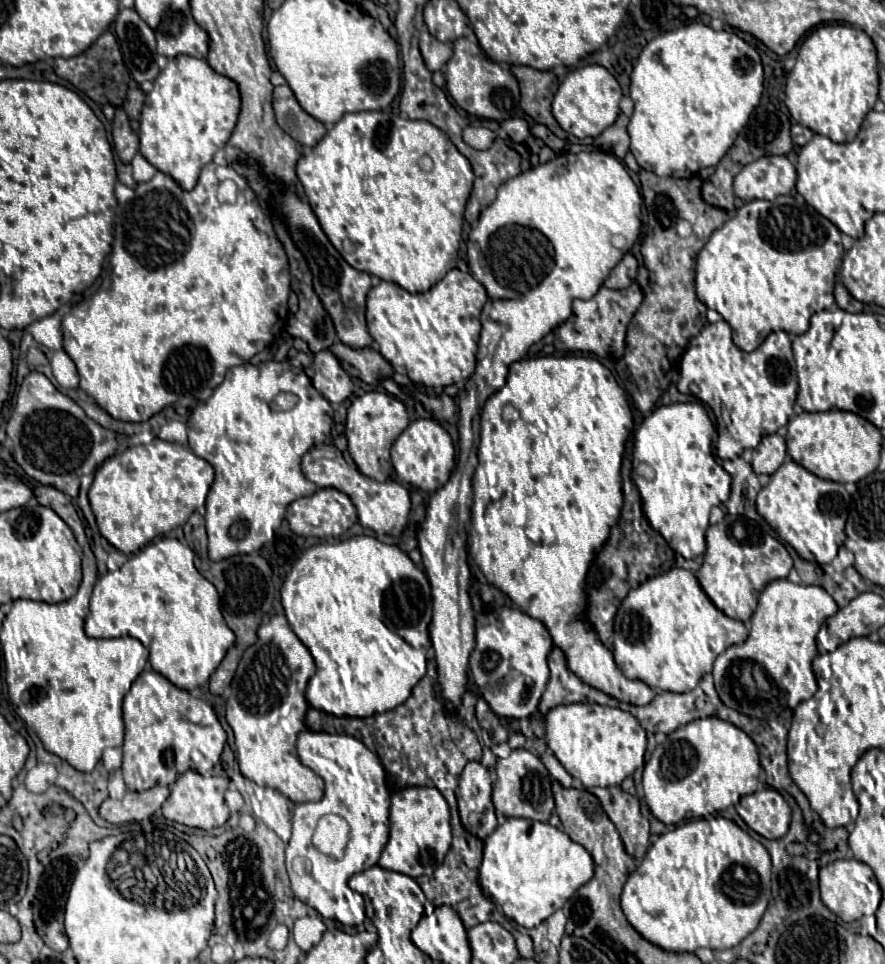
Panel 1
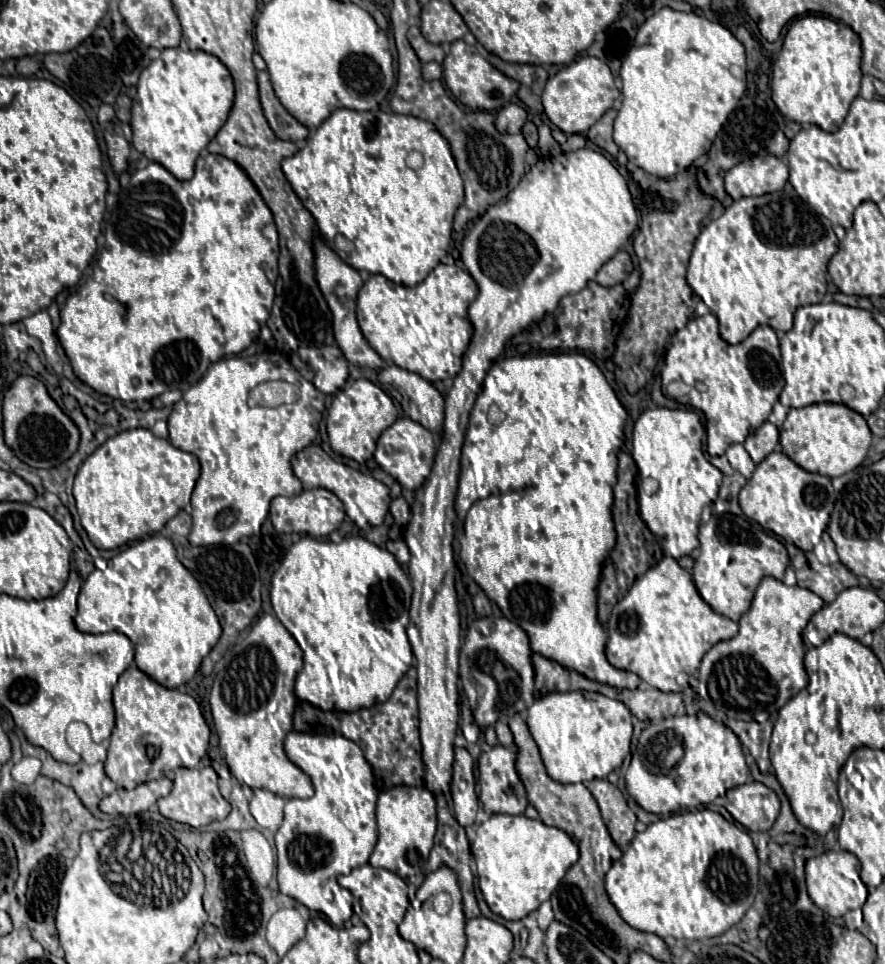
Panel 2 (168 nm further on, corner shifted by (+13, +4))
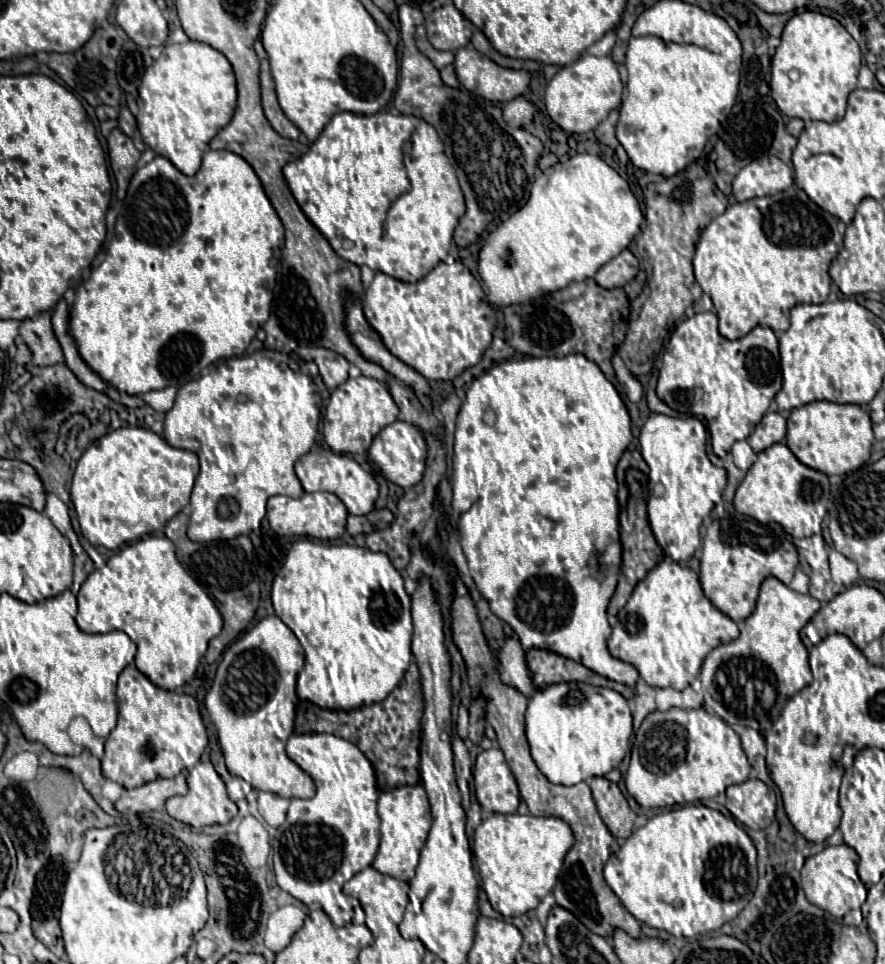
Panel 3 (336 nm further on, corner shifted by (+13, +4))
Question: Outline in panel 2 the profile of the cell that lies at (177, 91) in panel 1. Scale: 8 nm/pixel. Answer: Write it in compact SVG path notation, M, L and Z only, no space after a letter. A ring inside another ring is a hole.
M166 48L160 58L154 60L146 70L142 70L136 85L138 95L132 103L130 126L133 136L131 144L140 154L144 154L150 162L162 164L170 174L178 180L190 180L194 174L194 162L202 148L216 136L222 124L228 118L228 112L234 102L234 84L228 68L212 54L202 50L182 50L182 48Z

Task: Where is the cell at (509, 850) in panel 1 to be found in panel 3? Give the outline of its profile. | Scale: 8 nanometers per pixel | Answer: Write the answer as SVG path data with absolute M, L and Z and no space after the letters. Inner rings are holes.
M492 814L474 834L474 858L482 888L494 910L504 918L522 916L536 908L540 900L552 892L562 870L566 852L574 844L570 826L554 816L520 816L520 814Z

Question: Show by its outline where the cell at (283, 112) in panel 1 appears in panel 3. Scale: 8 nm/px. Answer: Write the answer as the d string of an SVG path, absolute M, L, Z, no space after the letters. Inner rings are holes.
M262 60L262 66L260 66L260 84L262 84L262 106L264 106L264 114L266 114L268 122L272 124L272 128L280 136L296 140L300 136L300 130L286 118L286 114L282 112L282 108L280 108L280 104L276 100L274 80L272 80L272 74L270 74L268 60Z

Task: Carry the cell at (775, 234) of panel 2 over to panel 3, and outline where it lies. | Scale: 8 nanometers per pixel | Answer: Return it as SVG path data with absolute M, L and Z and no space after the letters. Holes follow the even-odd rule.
M798 186L778 192L774 196L752 198L736 202L726 212L714 218L696 244L694 274L702 290L712 298L716 314L720 318L720 334L728 340L746 336L754 326L770 326L774 332L788 328L790 308L796 304L822 304L830 294L828 268L838 254L838 246L832 240L830 216L818 204L814 204Z

